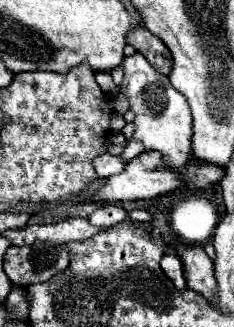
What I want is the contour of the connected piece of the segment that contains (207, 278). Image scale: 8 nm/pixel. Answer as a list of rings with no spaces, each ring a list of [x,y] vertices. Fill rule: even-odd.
[[[178,245],[176,253],[184,261],[184,277],[188,289],[202,293],[210,303],[214,303],[216,295],[216,277],[214,277],[214,263],[204,253],[200,245]]]

